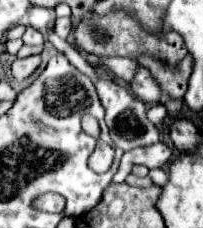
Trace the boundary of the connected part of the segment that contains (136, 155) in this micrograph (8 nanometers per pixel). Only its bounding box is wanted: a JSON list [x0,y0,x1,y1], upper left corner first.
[113,142,171,182]

